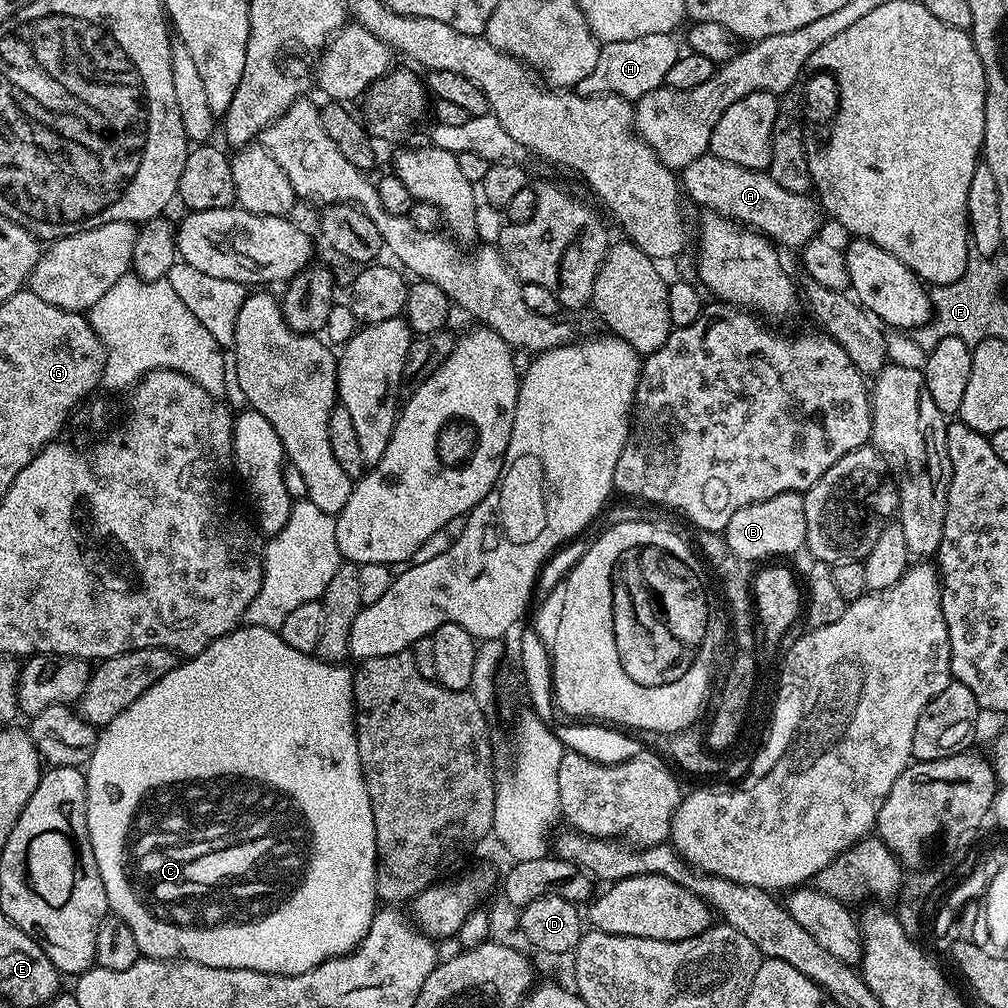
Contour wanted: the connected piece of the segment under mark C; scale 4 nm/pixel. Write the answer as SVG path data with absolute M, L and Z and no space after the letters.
M241 626L228 632L222 638L215 640L206 650L198 655L177 663L166 678L154 682L150 690L146 690L122 714L118 714L108 724L99 729L96 745L86 765L86 779L88 781L88 833L94 850L94 858L98 862L98 874L102 874L102 886L106 886L108 907L134 934L138 942L141 957L149 960L193 960L202 966L218 966L219 968L245 968L269 972L279 976L293 976L306 974L306 970L314 970L327 960L335 956L346 956L360 943L370 930L374 914L378 910L376 894L376 831L374 830L374 810L370 806L370 794L366 790L366 782L362 774L362 766L358 758L358 742L356 741L356 722L354 719L354 705L352 703L352 674L353 669L343 663L327 664L315 655L294 650L294 646L286 646L282 642L279 631L270 628L249 628Z

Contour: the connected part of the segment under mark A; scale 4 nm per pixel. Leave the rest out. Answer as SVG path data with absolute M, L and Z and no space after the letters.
M705 154L682 170L682 188L687 199L689 196L694 203L701 204L701 209L737 220L753 232L760 232L768 237L773 245L781 249L800 250L805 244L817 239L819 232L816 231L820 228L820 216L822 217L819 203L811 195L782 190L782 186L778 186L778 182L774 182L767 171L734 166L734 162Z

